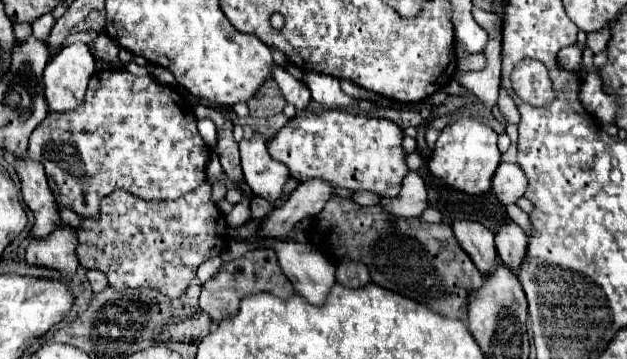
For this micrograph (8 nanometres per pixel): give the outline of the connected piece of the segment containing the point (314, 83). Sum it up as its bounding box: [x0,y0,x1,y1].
[304,73,358,107]

